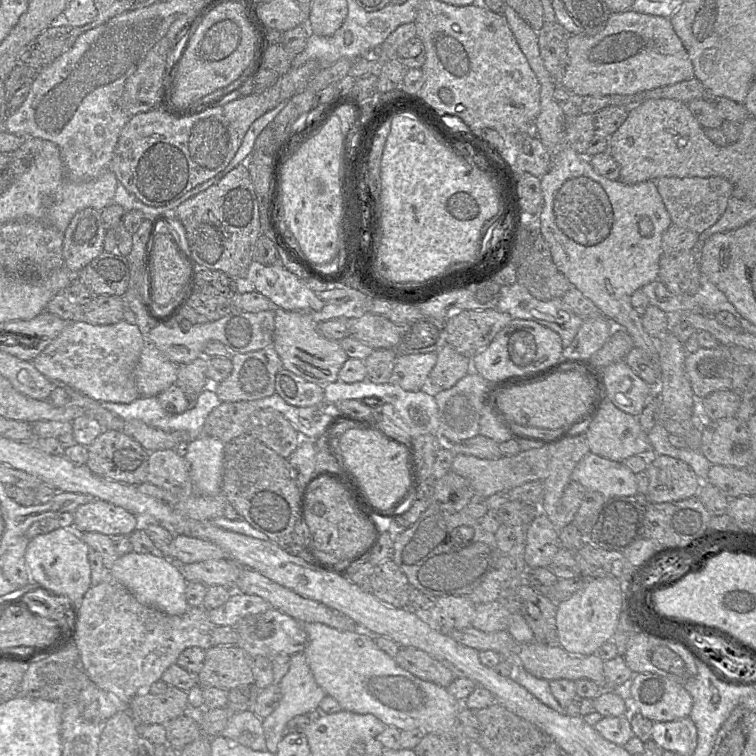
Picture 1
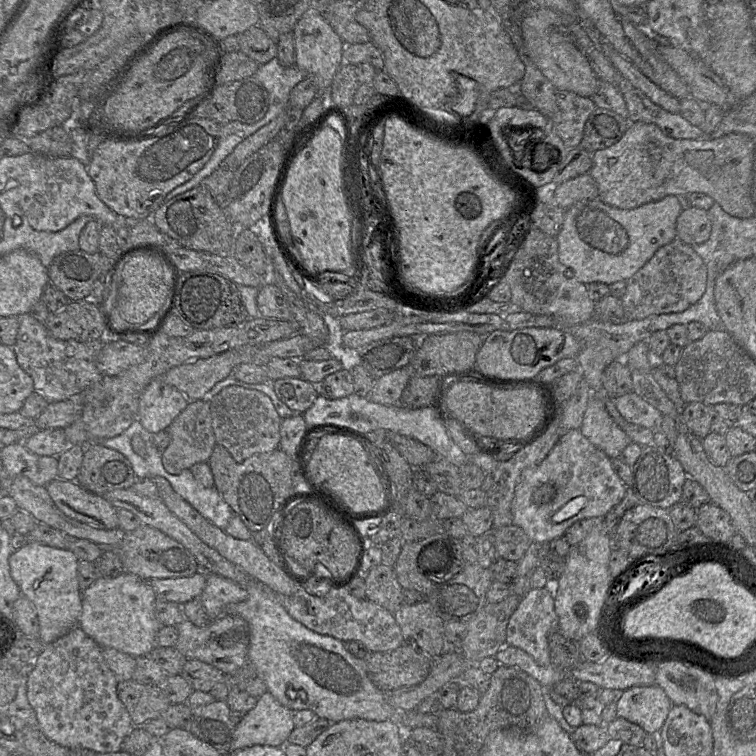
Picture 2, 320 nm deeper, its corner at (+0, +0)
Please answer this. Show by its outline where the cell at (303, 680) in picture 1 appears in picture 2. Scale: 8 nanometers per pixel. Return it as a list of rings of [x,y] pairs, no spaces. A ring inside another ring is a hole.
[[[266,691],[255,707],[236,725],[230,752],[254,745],[284,747],[295,728],[294,712],[281,705]]]

